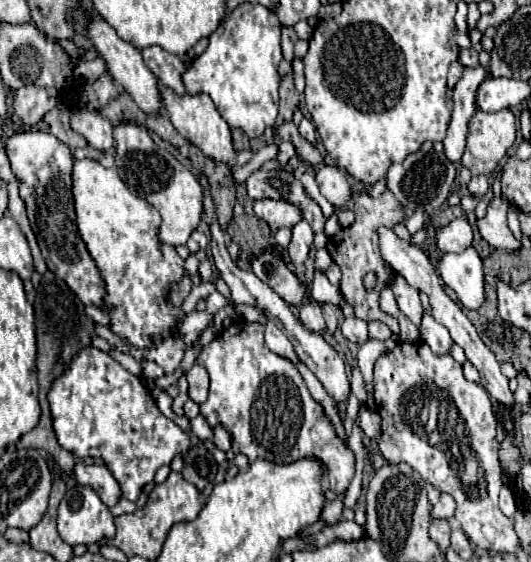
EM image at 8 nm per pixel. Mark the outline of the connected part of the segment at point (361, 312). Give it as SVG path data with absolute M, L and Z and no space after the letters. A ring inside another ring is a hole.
M385 191L379 197L371 197L369 193L361 193L355 199L355 209L353 211L355 211L355 223L351 227L341 229L339 233L331 235L329 243L327 243L327 251L329 251L331 259L341 267L341 273L343 273L339 289L341 289L345 301L353 307L355 317L361 317L367 323L371 323L371 321L383 321L383 323L389 325L389 329L395 335L399 335L399 321L393 315L387 315L385 311L381 311L381 307L379 307L379 295L389 285L389 281L393 279L395 271L389 269L389 265L385 265L385 259L381 257L377 229L381 225L393 229L397 223L403 223L405 221L403 205L389 191ZM367 271L375 271L377 273L377 289L373 289L371 293L367 293L365 287L363 287L363 275Z

